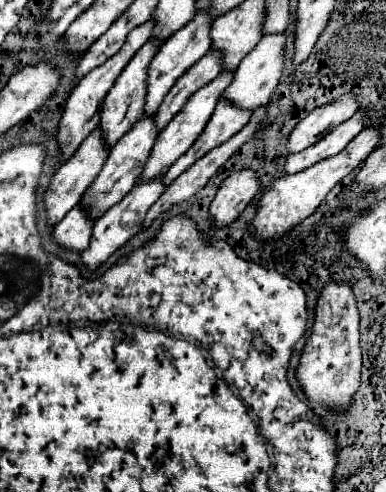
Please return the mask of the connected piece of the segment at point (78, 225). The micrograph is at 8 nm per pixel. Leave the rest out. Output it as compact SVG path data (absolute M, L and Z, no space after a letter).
M74 206L54 228L54 240L70 250L86 250L96 218L84 206Z

